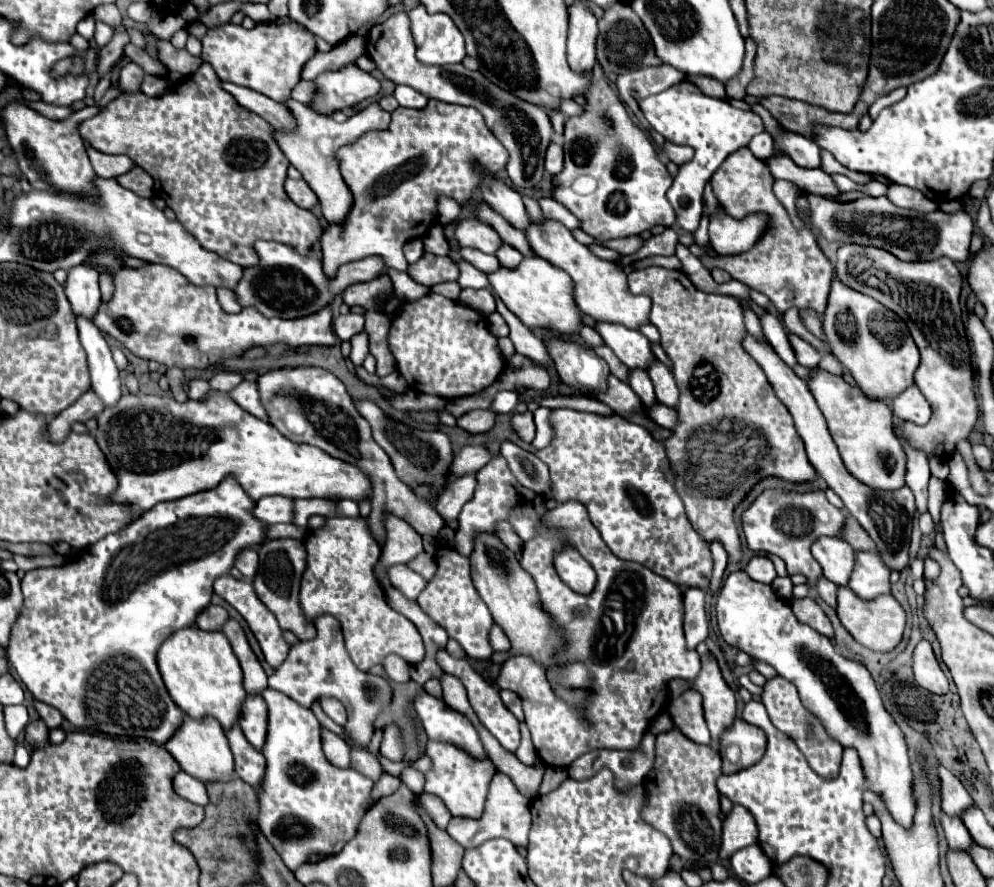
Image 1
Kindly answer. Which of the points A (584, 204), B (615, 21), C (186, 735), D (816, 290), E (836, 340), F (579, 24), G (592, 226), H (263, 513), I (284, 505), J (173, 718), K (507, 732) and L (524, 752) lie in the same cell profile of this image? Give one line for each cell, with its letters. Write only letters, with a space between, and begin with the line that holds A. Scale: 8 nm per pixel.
A G
B
C
D
E
F
H I
J
K
L

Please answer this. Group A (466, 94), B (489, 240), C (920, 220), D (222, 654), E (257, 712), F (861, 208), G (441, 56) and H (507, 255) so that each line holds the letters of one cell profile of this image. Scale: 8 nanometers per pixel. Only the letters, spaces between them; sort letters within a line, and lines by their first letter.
A
B
C F
D
E
G
H

